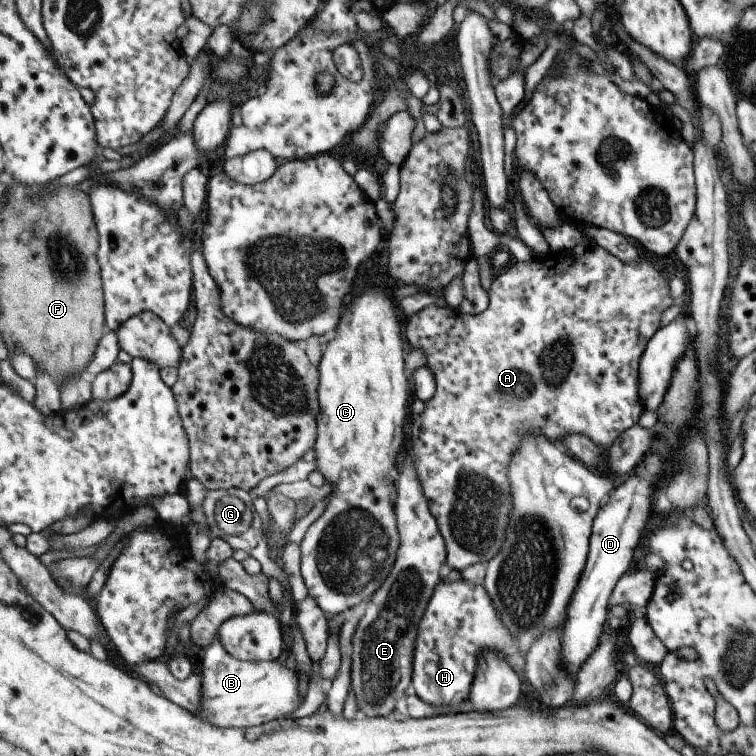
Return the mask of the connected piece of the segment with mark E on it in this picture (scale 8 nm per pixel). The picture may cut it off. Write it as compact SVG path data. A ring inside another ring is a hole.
M412 452L404 458L403 468L399 477L399 494L396 496L396 513L398 514L398 527L402 545L399 549L399 558L390 577L379 588L378 592L367 602L366 611L359 619L355 632L352 635L352 663L351 684L354 691L359 713L369 717L387 717L395 710L399 696L405 694L414 677L414 656L420 622L425 616L437 585L442 582L446 569L447 545L446 538L442 535L438 520L430 509L430 502L423 490L422 480L414 466Z

